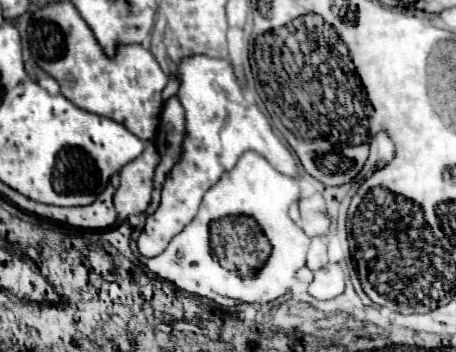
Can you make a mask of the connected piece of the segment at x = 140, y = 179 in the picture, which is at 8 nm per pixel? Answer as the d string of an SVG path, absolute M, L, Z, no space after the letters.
M153 142L145 144L141 156L131 164L125 164L119 172L119 188L113 196L119 222L125 222L131 214L141 214L151 202L153 190L153 170L159 164L159 154Z

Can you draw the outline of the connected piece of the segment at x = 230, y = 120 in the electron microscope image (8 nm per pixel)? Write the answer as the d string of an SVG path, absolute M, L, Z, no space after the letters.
M209 56L185 58L179 64L177 74L181 76L177 98L185 108L185 140L177 166L171 168L163 182L159 208L155 214L147 216L145 228L137 240L137 248L145 258L159 256L171 238L195 218L203 194L219 180L223 172L237 164L243 152L259 152L281 174L299 178L295 156L273 132L269 118L255 104L245 102L229 60Z

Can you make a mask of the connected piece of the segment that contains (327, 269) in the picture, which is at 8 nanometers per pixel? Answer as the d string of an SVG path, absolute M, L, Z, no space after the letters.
M327 264L315 272L309 294L317 300L329 300L345 290L345 272L339 264Z

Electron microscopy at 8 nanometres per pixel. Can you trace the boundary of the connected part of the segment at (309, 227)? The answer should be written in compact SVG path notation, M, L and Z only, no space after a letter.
M321 194L303 198L299 202L299 210L301 210L299 226L303 228L303 232L307 236L310 236L310 240L329 232L329 216L327 216L327 208L325 208L325 198Z

